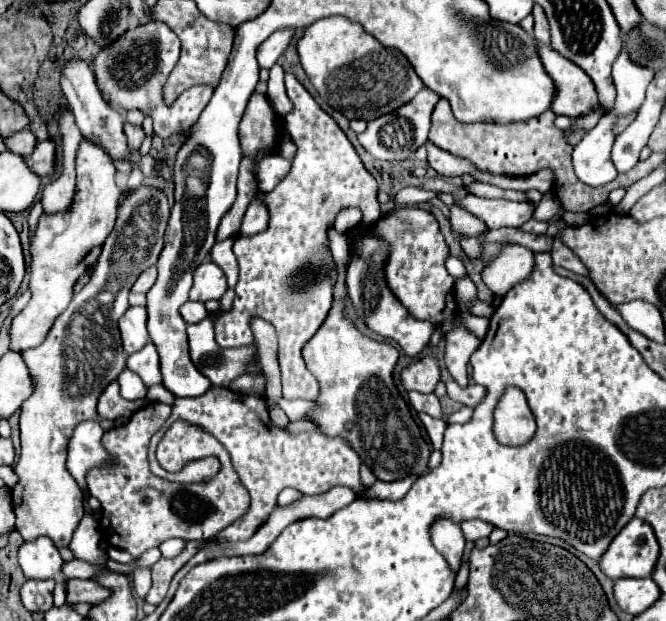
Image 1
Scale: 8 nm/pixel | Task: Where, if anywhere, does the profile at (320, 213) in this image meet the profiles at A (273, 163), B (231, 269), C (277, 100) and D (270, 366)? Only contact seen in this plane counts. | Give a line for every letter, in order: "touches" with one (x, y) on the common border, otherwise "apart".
A: touches (281, 179)
B: touches (237, 263)
C: touches (288, 95)
D: touches (278, 344)

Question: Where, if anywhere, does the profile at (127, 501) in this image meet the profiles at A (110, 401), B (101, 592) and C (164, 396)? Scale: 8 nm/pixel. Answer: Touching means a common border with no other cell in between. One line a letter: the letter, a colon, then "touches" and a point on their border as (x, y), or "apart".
A: touches (139, 408)
B: apart
C: touches (161, 402)

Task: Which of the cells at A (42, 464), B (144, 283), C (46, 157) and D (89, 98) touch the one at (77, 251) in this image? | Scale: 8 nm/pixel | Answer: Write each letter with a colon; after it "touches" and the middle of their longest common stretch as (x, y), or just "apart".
A: touches (51, 327)
B: apart
C: apart
D: touches (101, 146)

